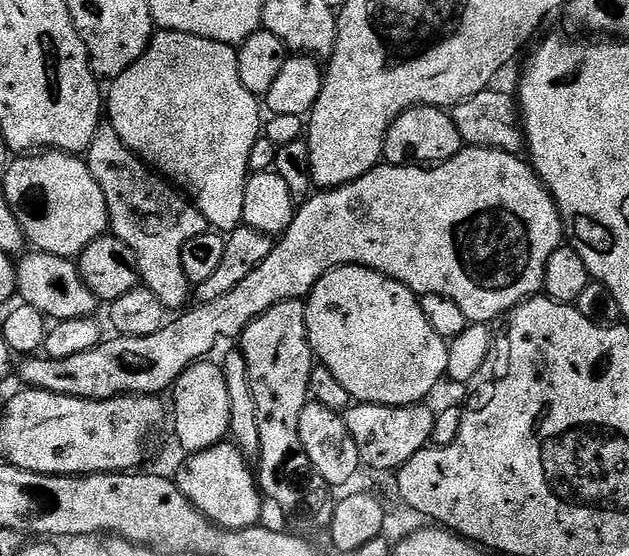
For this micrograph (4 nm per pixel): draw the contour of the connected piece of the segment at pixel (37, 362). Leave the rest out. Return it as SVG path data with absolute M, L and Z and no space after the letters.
M465 145L450 160L439 162L437 166L431 168L409 164L407 166L389 166L381 164L366 172L358 180L354 180L345 186L339 186L333 190L321 190L313 193L312 197L299 203L294 220L290 228L286 228L284 234L275 239L270 256L234 288L234 292L226 292L226 296L220 296L218 300L208 303L201 303L187 309L184 313L177 315L174 322L169 321L165 326L148 337L126 337L124 335L114 336L112 340L105 339L99 345L88 352L82 352L75 356L67 357L66 360L49 358L46 356L26 356L23 357L16 366L16 374L24 382L23 385L31 389L46 390L54 392L56 395L74 396L75 399L112 399L125 396L160 396L162 392L167 393L178 376L185 371L186 367L193 363L207 359L220 344L227 338L232 340L239 339L240 333L258 316L262 316L270 308L274 308L283 302L299 302L307 299L312 289L318 284L322 276L326 276L331 270L337 270L339 266L365 266L367 270L376 270L379 274L385 274L393 282L400 282L403 286L408 286L417 296L426 294L437 294L446 296L466 312L469 323L472 324L492 324L492 321L503 319L508 311L519 306L526 298L539 295L544 289L544 273L546 264L550 256L565 241L564 225L560 219L560 213L556 207L556 202L552 198L551 192L547 190L541 182L536 171L532 169L527 161L523 162L523 157L515 154L508 154L504 150L490 150L486 147L474 147Z

